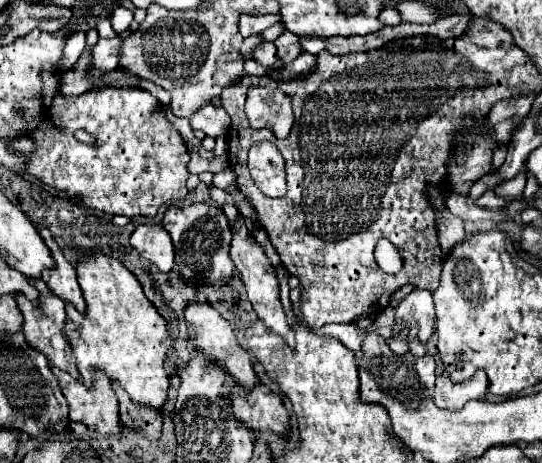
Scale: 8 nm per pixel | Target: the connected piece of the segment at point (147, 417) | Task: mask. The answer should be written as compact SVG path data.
M115 381L111 385L113 385L113 391L119 399L121 423L127 427L137 427L151 441L157 441L161 435L161 411L159 409L147 409L147 405L135 405L131 401L131 397L127 397L127 393L121 385L115 385Z

